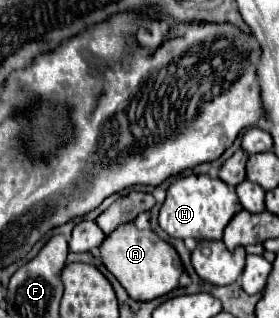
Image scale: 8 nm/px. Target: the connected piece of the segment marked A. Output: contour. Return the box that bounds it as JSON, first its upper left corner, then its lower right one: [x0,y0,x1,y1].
[100,222,182,300]

